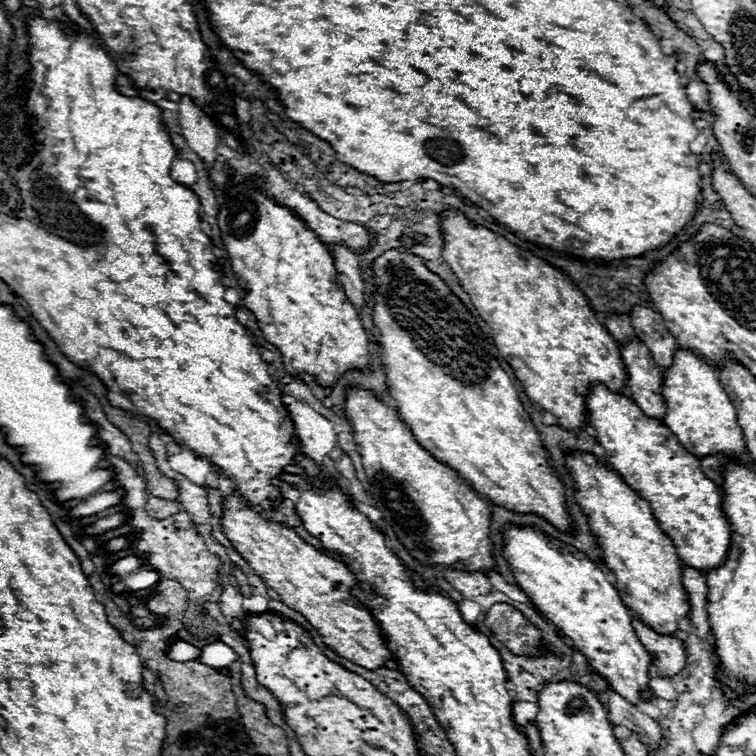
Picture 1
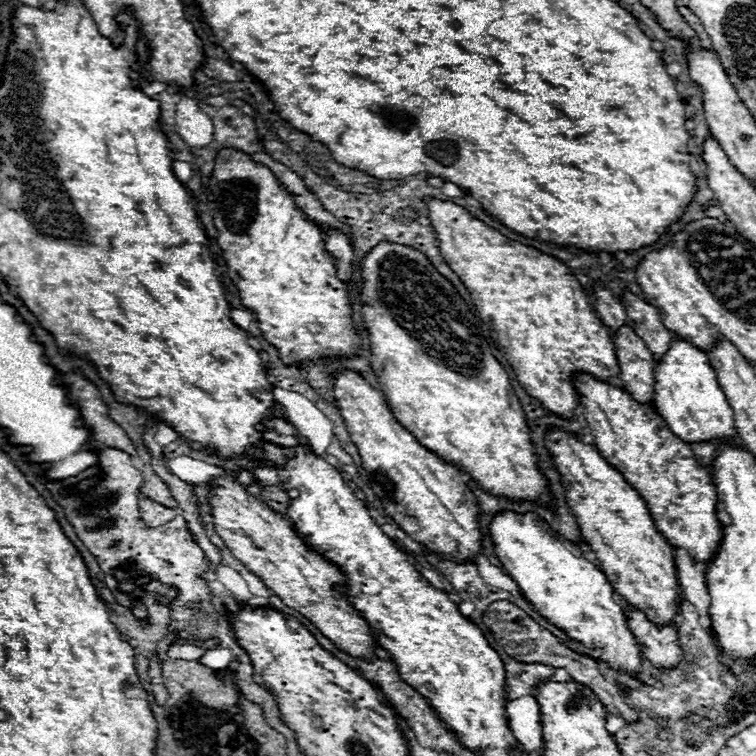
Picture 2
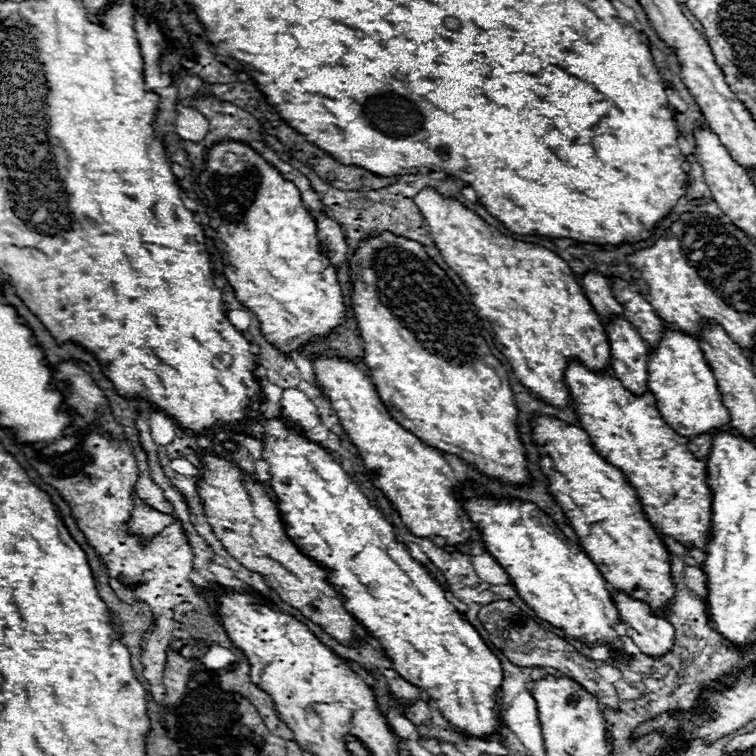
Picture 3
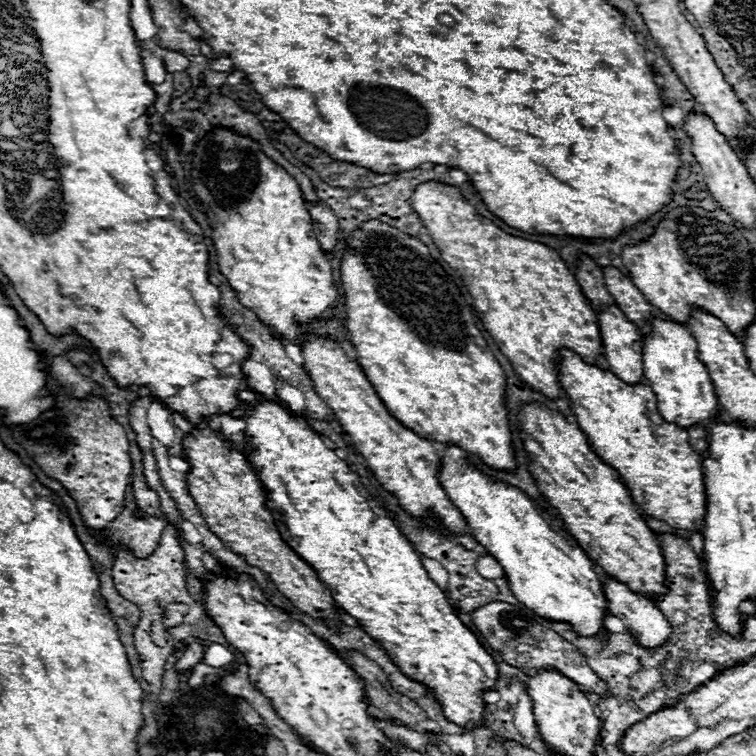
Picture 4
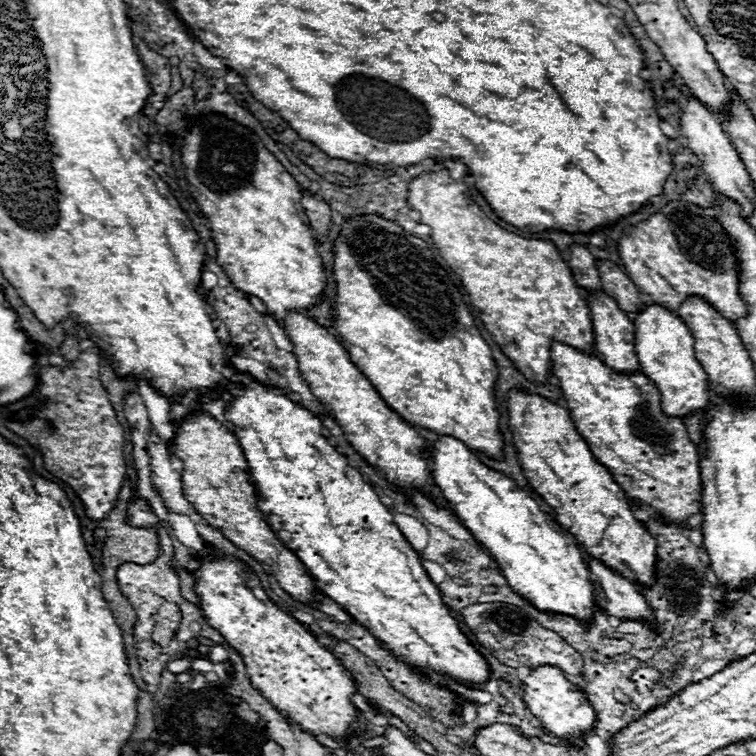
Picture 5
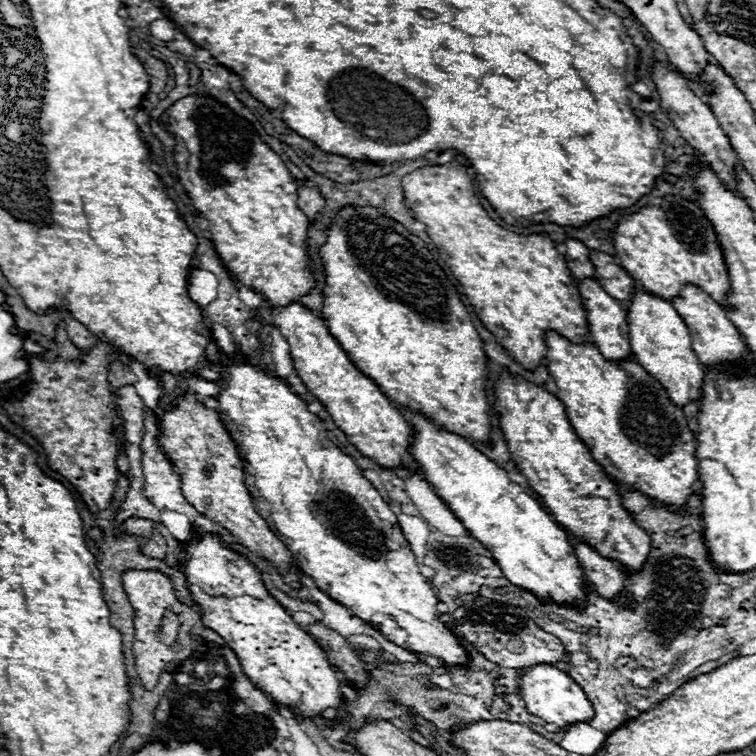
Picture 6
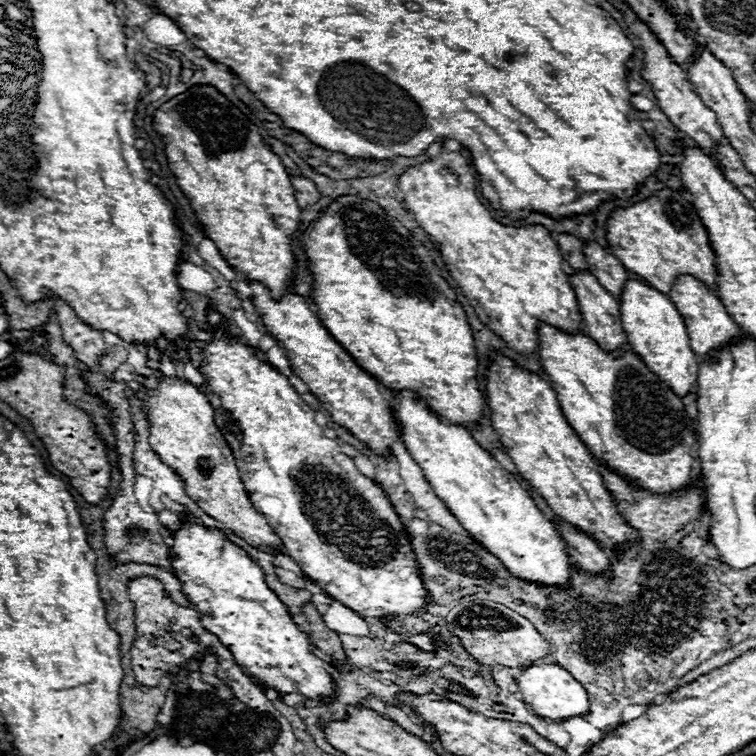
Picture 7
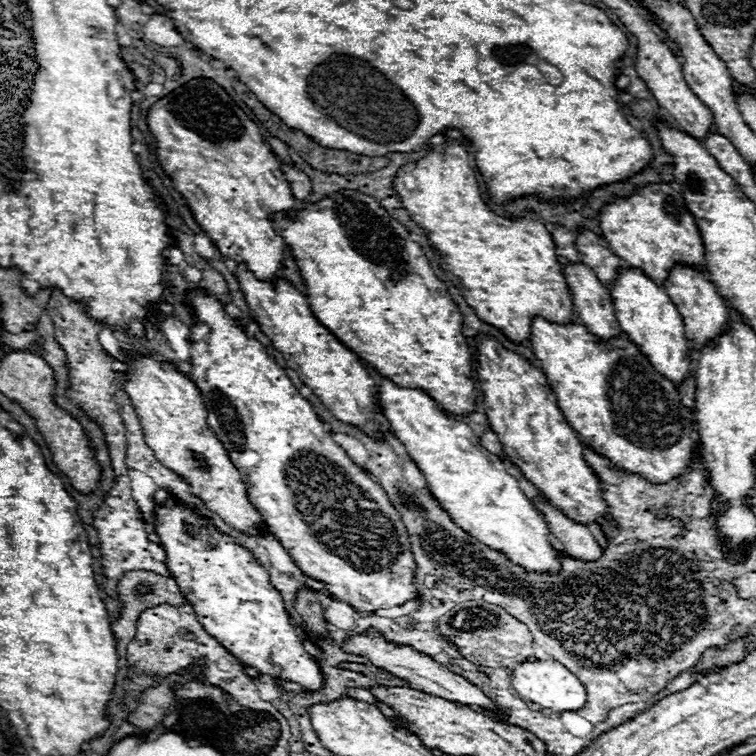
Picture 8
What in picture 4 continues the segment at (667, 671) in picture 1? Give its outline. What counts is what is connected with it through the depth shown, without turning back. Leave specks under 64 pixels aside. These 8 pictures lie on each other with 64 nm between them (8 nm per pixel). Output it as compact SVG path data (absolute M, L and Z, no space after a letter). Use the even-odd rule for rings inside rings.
M602 574L602 586L604 586L604 590L606 590L606 602L610 602L610 606L608 606L610 614L618 616L618 618L626 624L626 628L638 638L638 642L640 642L644 648L658 648L658 646L662 646L662 644L668 640L672 628L670 628L668 620L662 616L662 612L654 606L652 600L648 600L648 598L644 598L644 596L632 592L626 584L616 582L616 580L610 578L608 574Z

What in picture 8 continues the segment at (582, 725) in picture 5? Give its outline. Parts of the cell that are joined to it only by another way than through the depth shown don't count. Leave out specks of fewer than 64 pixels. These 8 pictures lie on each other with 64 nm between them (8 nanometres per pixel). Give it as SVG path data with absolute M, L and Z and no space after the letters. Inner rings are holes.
M534 660L534 662L516 664L516 668L512 672L512 686L522 700L540 704L542 708L550 708L558 714L574 712L574 710L582 708L586 702L586 690L582 686L582 682L570 670L566 670L566 666L562 666L556 660Z

